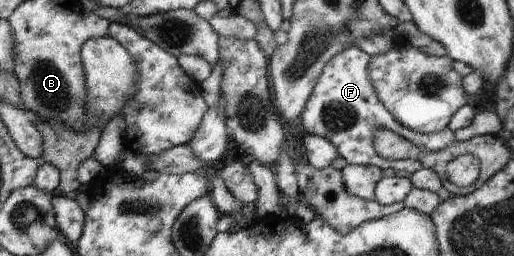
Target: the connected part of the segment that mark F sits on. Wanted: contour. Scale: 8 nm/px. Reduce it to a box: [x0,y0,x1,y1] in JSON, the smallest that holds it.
[298,45,455,175]

